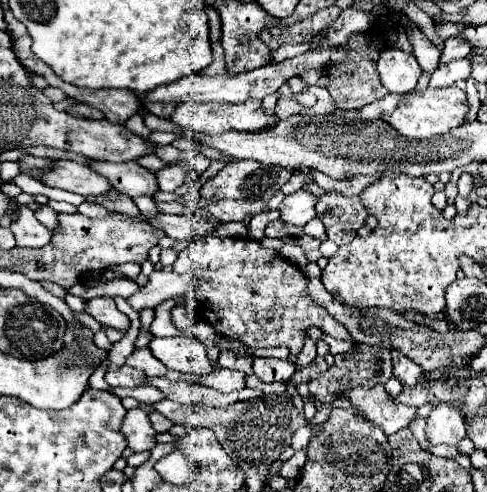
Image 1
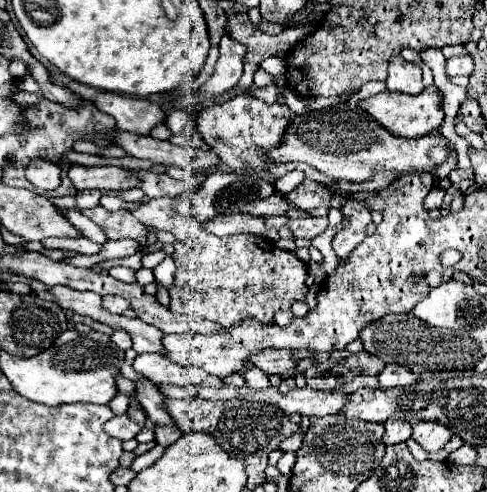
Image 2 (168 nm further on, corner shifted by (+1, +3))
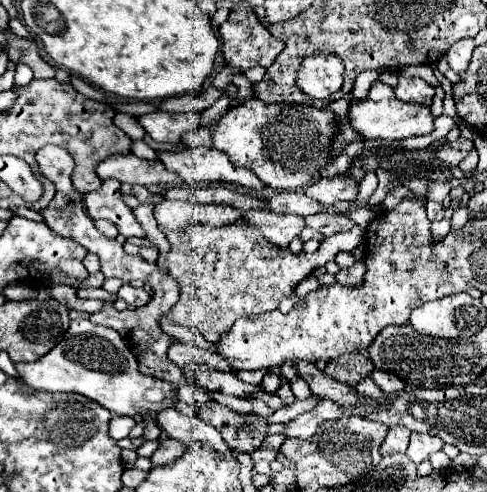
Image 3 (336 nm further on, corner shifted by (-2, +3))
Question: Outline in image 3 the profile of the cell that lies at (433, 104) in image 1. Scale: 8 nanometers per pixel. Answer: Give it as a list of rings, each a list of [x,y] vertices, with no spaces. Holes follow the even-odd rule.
[[[374,81],[368,95],[364,99],[356,99],[348,107],[348,121],[350,127],[360,133],[364,139],[386,139],[386,141],[400,141],[412,135],[428,135],[434,129],[434,117],[430,115],[428,107],[402,103],[394,89],[382,81]]]

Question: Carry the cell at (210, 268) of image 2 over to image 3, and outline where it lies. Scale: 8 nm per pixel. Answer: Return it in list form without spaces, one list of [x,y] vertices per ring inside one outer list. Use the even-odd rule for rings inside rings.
[[[244,223],[226,227],[192,225],[182,233],[164,233],[170,241],[170,251],[166,255],[168,271],[176,277],[180,287],[180,299],[168,313],[168,319],[176,325],[200,331],[210,343],[216,343],[238,317],[274,311],[280,305],[280,299],[292,295],[296,285],[312,275],[316,267],[324,267],[340,251],[354,251],[366,237],[364,229],[356,225],[350,231],[324,239],[320,249],[308,255],[304,251],[292,253],[288,247],[282,249],[272,245]]]

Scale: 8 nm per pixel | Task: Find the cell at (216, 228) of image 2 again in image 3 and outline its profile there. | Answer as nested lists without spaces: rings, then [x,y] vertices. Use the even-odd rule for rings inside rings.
[[[250,211],[242,223],[252,225],[262,231],[262,235],[278,247],[288,247],[288,243],[300,235],[304,229],[304,219],[298,215],[280,215],[272,211]]]

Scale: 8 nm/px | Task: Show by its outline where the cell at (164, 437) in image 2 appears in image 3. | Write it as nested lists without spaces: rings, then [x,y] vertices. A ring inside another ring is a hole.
[[[166,437],[166,439],[160,439],[160,447],[154,451],[150,461],[152,461],[154,467],[168,465],[170,461],[176,461],[182,453],[184,453],[184,445],[180,441],[174,441],[174,439]]]

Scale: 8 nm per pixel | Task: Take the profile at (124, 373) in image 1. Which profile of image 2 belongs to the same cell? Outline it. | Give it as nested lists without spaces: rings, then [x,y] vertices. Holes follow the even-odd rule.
[[[145,377],[137,379],[135,381],[135,391],[133,391],[133,397],[137,399],[137,403],[143,407],[143,411],[147,413],[147,417],[159,425],[175,425],[175,421],[167,415],[165,411],[165,405],[163,405],[163,395],[159,393],[159,389]]]

